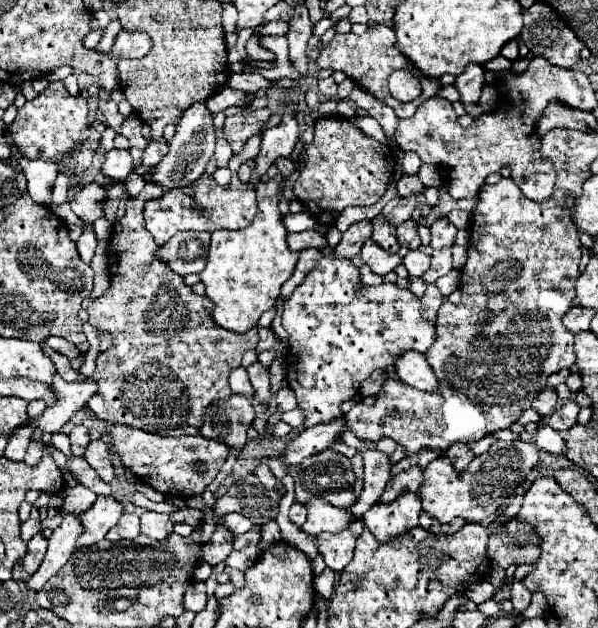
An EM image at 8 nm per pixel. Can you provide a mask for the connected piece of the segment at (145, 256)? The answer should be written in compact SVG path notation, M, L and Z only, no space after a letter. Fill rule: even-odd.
M146 181L140 195L126 201L124 217L114 223L108 247L110 289L94 299L86 309L90 315L88 323L100 331L110 333L114 345L108 349L108 353L98 353L96 357L96 369L92 377L96 379L98 391L88 401L88 407L96 413L96 417L112 423L130 425L164 437L180 437L198 435L208 405L226 401L232 395L228 375L232 369L240 367L244 351L258 345L258 329L252 327L248 333L232 333L228 329L220 329L212 321L212 301L208 301L208 297L198 297L178 273L172 273L172 269L168 269L168 265L156 257L158 245L144 225L142 209L146 201L160 199L164 193L168 191L156 185L156 181Z

